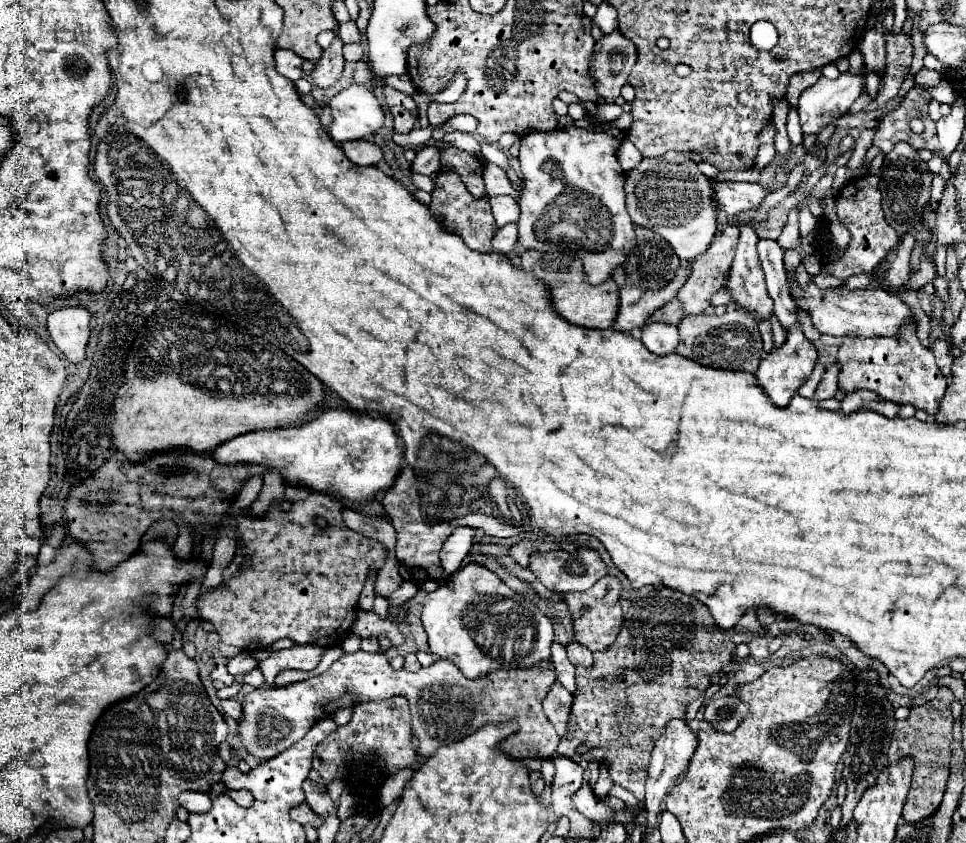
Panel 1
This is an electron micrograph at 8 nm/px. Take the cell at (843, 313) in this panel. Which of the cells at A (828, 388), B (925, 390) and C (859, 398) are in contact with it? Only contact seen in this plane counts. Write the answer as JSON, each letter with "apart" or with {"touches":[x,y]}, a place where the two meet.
{"A":"apart","B":{"touches":[880,335]},"C":"apart"}

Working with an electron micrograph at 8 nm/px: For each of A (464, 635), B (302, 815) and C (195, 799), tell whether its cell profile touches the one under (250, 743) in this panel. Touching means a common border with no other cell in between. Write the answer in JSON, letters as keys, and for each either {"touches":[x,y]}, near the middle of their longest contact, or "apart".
{"A":{"touches":[483,674]},"B":"apart","C":"apart"}

